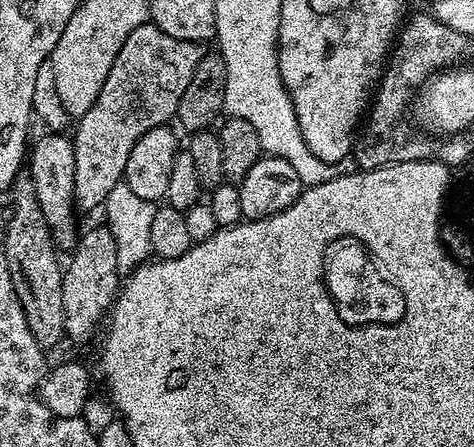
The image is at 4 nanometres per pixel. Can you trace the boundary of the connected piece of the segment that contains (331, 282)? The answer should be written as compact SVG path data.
M337 233L321 245L321 289L325 289L337 321L349 325L349 329L397 329L409 317L409 301L413 301L413 285L409 285L409 297L405 297L405 285L397 285L385 257L357 233Z

